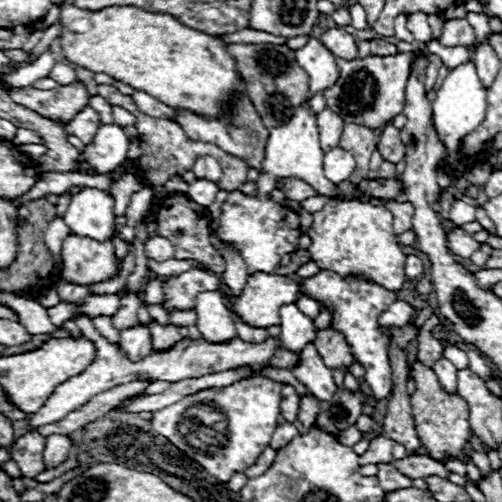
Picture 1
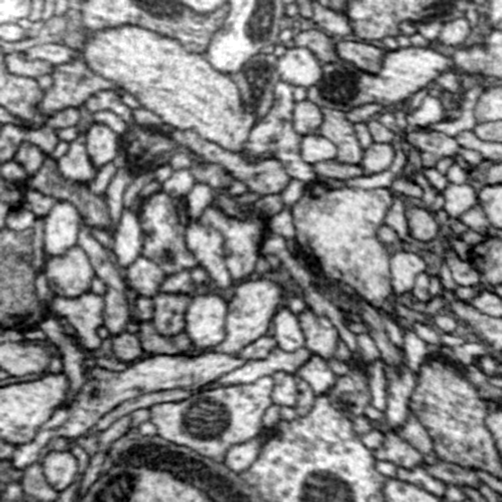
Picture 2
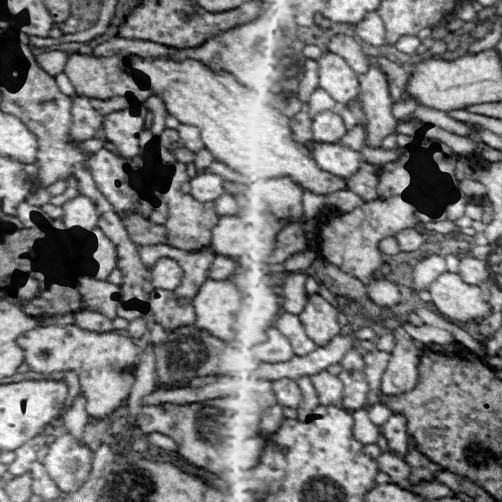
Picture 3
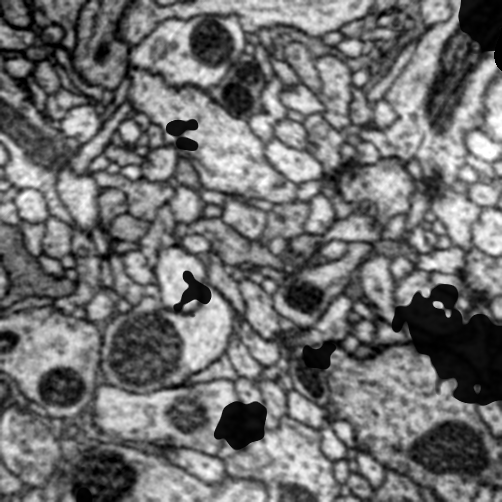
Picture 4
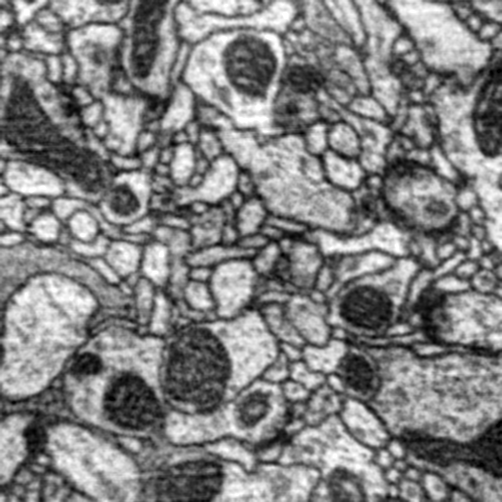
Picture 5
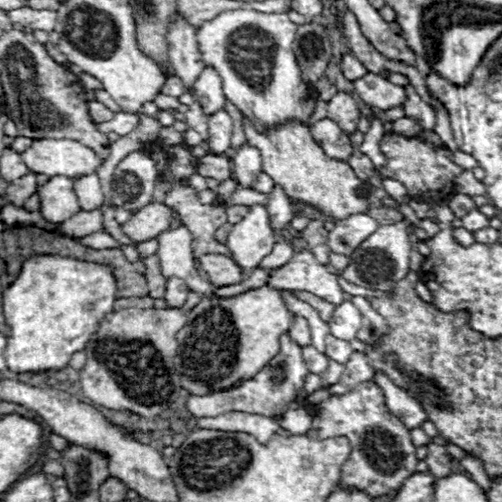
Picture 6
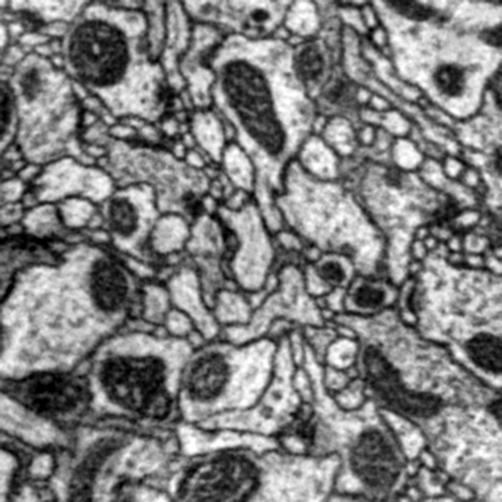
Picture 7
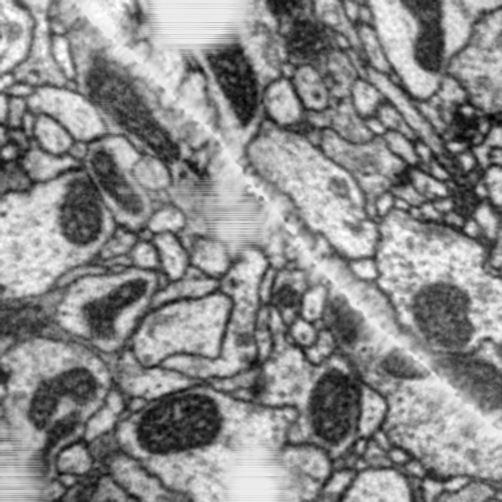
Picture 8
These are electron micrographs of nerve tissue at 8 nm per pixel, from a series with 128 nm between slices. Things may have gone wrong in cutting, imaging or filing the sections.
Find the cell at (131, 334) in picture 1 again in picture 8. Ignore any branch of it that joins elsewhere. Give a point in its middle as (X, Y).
(146, 255)

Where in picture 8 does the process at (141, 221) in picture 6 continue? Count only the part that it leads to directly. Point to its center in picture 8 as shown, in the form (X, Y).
(153, 173)

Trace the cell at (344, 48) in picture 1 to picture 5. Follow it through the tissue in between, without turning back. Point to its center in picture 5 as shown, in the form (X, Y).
(349, 61)

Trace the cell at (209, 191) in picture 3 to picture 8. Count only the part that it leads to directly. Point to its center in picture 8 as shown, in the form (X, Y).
(170, 63)

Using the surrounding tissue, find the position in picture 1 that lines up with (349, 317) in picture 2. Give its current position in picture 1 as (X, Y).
(360, 319)

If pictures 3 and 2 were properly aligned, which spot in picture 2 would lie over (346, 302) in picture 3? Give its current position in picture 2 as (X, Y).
(337, 294)

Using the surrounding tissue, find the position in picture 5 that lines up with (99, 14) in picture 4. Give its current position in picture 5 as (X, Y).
(131, 23)

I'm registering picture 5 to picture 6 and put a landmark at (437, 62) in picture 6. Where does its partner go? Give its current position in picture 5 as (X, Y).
(442, 95)

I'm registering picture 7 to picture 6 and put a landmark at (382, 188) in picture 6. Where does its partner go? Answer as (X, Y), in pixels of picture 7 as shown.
(373, 211)

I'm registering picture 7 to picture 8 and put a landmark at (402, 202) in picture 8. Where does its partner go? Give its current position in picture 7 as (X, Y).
(443, 242)

